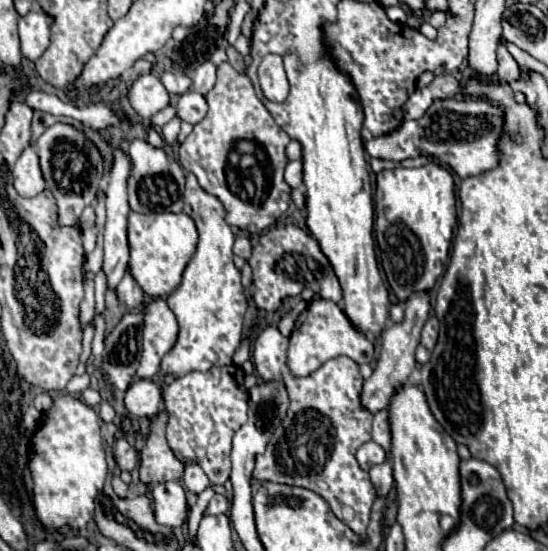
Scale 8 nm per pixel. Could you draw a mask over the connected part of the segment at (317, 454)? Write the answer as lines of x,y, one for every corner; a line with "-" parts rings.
267,326
255,340
253,364
263,382
281,382
289,394
289,410
279,428
273,432
267,450
257,456
253,478
265,482
279,482
303,486
325,498
333,514
345,522
355,534
365,534
371,506
375,500
369,474
357,466
355,452
361,444
371,440
371,420
359,406
363,378
359,366
345,356
325,362
307,378
293,378
285,370
285,350
289,338
281,336
277,328

